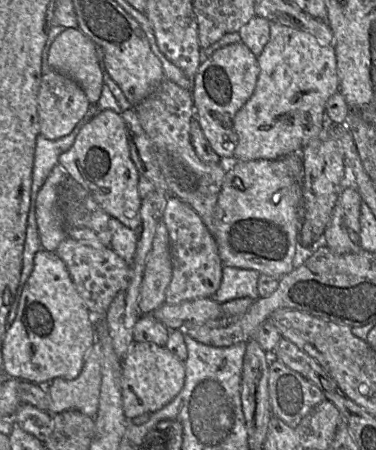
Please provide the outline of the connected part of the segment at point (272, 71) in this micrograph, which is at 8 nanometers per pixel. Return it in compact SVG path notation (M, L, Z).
M270 21L269 40L257 58L259 77L255 91L236 113L233 121L233 128L238 136L233 155L235 161L277 160L290 154L300 153L308 143L325 131L328 122L325 113L327 101L339 90L334 47L321 44L308 32Z

